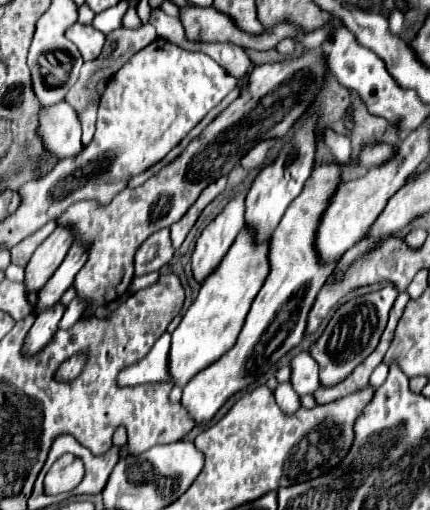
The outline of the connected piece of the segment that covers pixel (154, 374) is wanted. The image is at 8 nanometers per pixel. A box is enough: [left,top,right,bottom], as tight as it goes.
[116,332,171,387]

